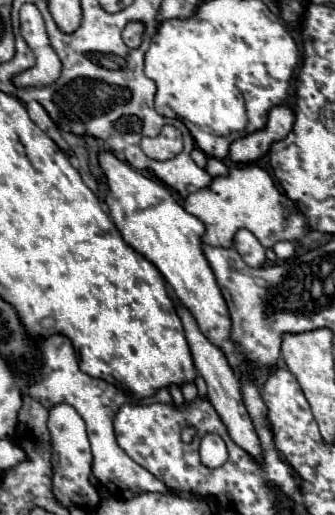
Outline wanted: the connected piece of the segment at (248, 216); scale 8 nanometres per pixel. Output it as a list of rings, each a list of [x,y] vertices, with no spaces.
[[[256,164],[232,166],[230,176],[218,176],[212,180],[210,186],[206,186],[198,192],[192,192],[184,200],[184,208],[204,222],[206,232],[202,236],[202,242],[210,244],[210,246],[230,248],[234,234],[240,228],[250,230],[260,240],[260,244],[266,248],[272,248],[280,240],[294,242],[294,240],[302,240],[312,234],[312,230],[306,226],[306,222],[298,220],[302,216],[296,214],[298,210],[296,210],[294,202],[290,202],[276,188],[272,176]]]

